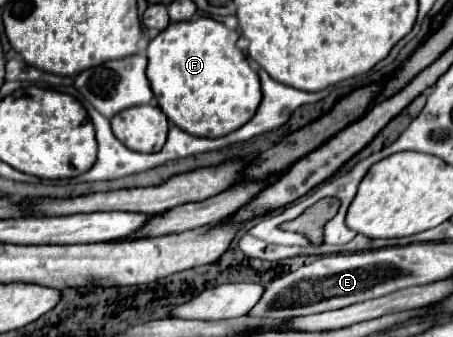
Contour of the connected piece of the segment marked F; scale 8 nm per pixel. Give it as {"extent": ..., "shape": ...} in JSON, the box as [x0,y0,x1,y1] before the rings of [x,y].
{"extent":[147,17,261,137],"shape":[[[209,17],[169,23],[165,31],[151,39],[147,47],[147,79],[159,107],[173,125],[179,125],[183,131],[197,137],[225,137],[227,133],[243,127],[255,115],[261,103],[261,85],[257,73],[249,67],[247,57],[237,49],[237,39],[237,31],[227,29],[223,23]]]}

